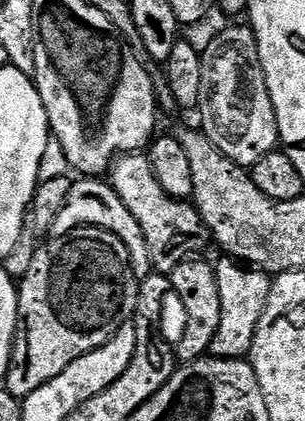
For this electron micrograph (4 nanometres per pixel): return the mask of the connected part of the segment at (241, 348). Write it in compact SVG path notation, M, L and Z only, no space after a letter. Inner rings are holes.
M223 256L220 259L220 262L214 263L214 267L217 292L221 296L221 324L217 324L217 336L213 336L209 354L212 358L246 359L251 353L257 324L267 307L273 278L268 271L248 268L230 256Z

